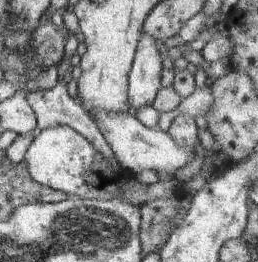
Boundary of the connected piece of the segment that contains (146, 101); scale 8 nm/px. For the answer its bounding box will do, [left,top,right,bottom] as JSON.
[129,34,161,113]

